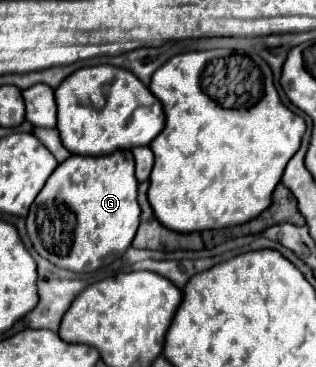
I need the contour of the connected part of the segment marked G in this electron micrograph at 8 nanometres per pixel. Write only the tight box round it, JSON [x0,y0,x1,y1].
[27,151,139,273]

